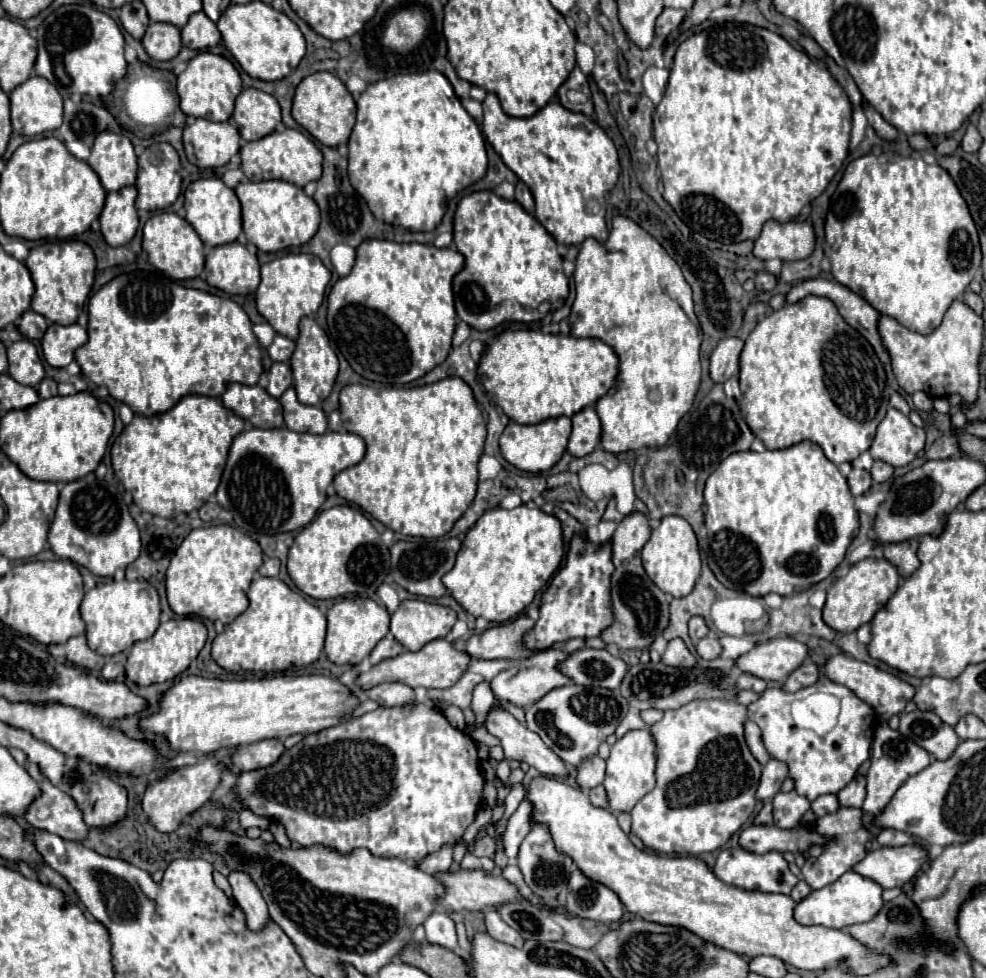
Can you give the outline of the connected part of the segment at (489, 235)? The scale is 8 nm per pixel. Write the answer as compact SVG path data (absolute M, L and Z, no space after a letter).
M477 191L465 195L455 211L453 241L457 251L465 257L465 267L453 279L457 317L477 331L489 331L503 323L531 323L537 319L537 307L543 301L551 303L551 309L559 309L569 295L569 279L563 273L563 259L557 253L555 239L547 229L531 217L517 201L497 197L493 191Z

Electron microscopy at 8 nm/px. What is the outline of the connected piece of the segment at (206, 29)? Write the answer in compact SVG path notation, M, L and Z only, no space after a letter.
M193 13L189 23L181 29L183 45L191 49L209 49L221 41L221 33L217 25L203 13Z

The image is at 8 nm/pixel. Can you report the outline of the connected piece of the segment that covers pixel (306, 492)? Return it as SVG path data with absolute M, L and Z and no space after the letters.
M287 427L249 429L235 437L217 489L217 501L247 533L285 533L311 523L325 503L333 477L357 465L365 455L365 441L355 433L327 431L323 435L295 433Z

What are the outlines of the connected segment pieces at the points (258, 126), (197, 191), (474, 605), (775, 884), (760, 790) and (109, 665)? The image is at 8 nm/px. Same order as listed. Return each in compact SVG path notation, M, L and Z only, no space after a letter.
M245 89L235 101L233 119L245 141L257 141L279 127L281 107L269 93L259 89Z
M219 177L193 181L185 191L185 219L195 227L201 241L209 247L233 243L241 233L241 203L233 189L229 189Z
M519 505L515 509L495 507L485 511L479 521L467 531L461 551L457 553L455 567L443 577L443 585L451 591L453 599L473 617L483 617L493 623L511 621L535 599L535 595L547 585L553 573L563 561L563 527L555 515L549 515L531 505Z
M743 847L723 849L719 853L719 857L717 857L717 861L715 861L713 873L721 881L725 881L729 885L735 885L739 889L747 889L747 891L763 891L763 893L783 893L783 895L789 895L791 889L797 885L797 877L789 871L787 861L777 851L757 855L757 853L751 853L751 851L743 849Z
M771 759L763 767L763 775L761 775L761 781L759 781L755 797L761 799L761 801L773 799L775 793L779 793L781 783L785 781L785 777L787 777L787 765L781 763L781 761L777 761L777 759Z
M127 651L117 653L113 657L107 657L107 663L103 667L103 677L105 679L117 679L117 677L121 677L125 661L127 661Z

